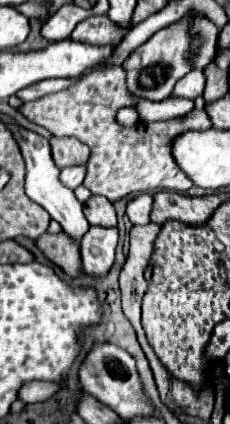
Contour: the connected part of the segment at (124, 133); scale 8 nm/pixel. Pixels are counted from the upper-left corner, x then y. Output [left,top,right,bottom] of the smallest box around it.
[20,67,212,203]

